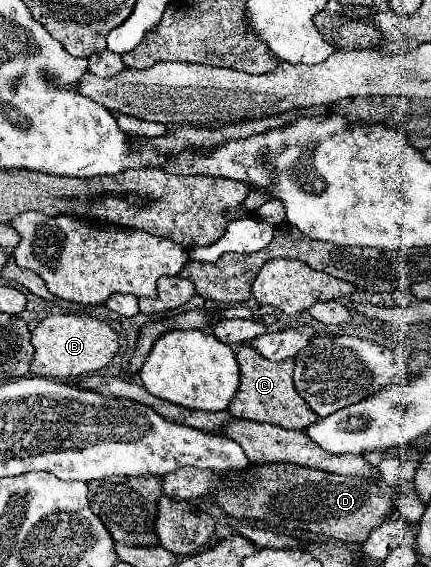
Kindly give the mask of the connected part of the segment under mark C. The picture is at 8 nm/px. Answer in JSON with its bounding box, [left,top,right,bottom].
[229,344,317,430]

